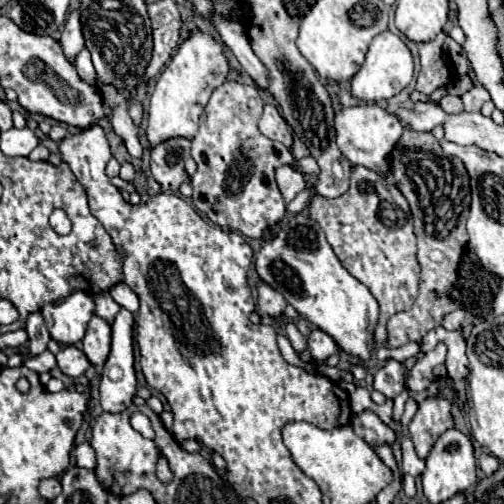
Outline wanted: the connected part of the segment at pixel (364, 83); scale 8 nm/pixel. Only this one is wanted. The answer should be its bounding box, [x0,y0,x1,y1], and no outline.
[351,31,415,101]

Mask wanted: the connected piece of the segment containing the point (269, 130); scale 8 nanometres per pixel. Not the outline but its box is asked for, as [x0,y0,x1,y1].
[259,105,293,151]

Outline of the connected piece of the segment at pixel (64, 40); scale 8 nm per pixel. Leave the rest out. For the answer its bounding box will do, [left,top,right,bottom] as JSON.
[61,9,85,61]

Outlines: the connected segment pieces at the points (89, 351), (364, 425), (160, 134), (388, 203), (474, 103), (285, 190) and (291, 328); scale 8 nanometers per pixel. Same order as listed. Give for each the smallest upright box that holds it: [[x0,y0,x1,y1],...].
[[81,315,111,367],[351,411,395,445],[147,29,229,145],[309,165,419,343],[461,86,490,112],[277,165,303,203],[285,322,307,353]]

